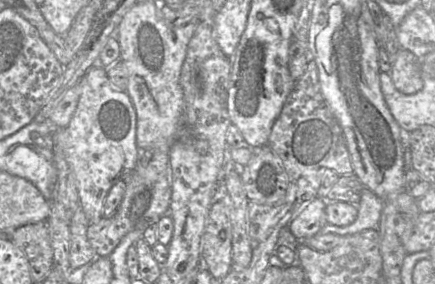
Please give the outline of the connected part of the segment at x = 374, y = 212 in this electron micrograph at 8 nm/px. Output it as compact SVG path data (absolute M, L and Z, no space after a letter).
M365 187L362 191L360 201L357 204L358 215L356 220L346 226L337 226L327 223L318 234L334 233L345 236L368 229L377 229L383 203L383 199Z

